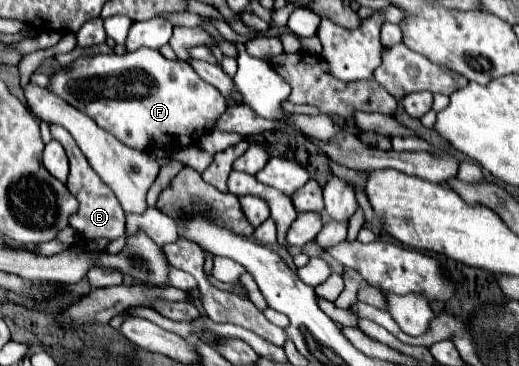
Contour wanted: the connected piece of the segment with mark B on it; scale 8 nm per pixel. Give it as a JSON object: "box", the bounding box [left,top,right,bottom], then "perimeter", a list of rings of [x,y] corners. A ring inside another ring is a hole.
{"box":[51,124,125,240],"perimeter":[[[53,124],[51,126],[51,134],[57,142],[61,142],[61,146],[67,152],[69,164],[71,164],[71,172],[67,178],[67,188],[69,192],[77,198],[79,202],[79,210],[75,212],[75,216],[71,216],[69,226],[85,240],[97,240],[97,238],[107,238],[107,240],[115,240],[119,236],[125,234],[125,214],[121,210],[121,204],[117,200],[117,196],[111,192],[111,188],[99,178],[99,174],[89,166],[89,162],[85,160],[83,152],[79,150],[79,146],[75,144],[73,136],[63,128]]]}

